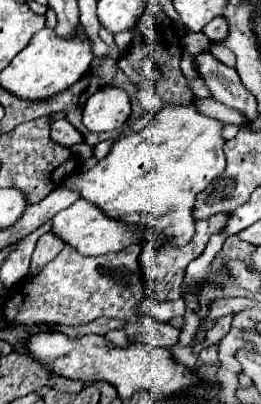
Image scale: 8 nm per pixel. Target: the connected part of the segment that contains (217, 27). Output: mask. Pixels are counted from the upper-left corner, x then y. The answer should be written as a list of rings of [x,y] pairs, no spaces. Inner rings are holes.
[[[214,17],[204,29],[202,33],[210,39],[210,41],[218,41],[218,39],[224,39],[226,33],[228,33],[228,23],[224,17]]]

